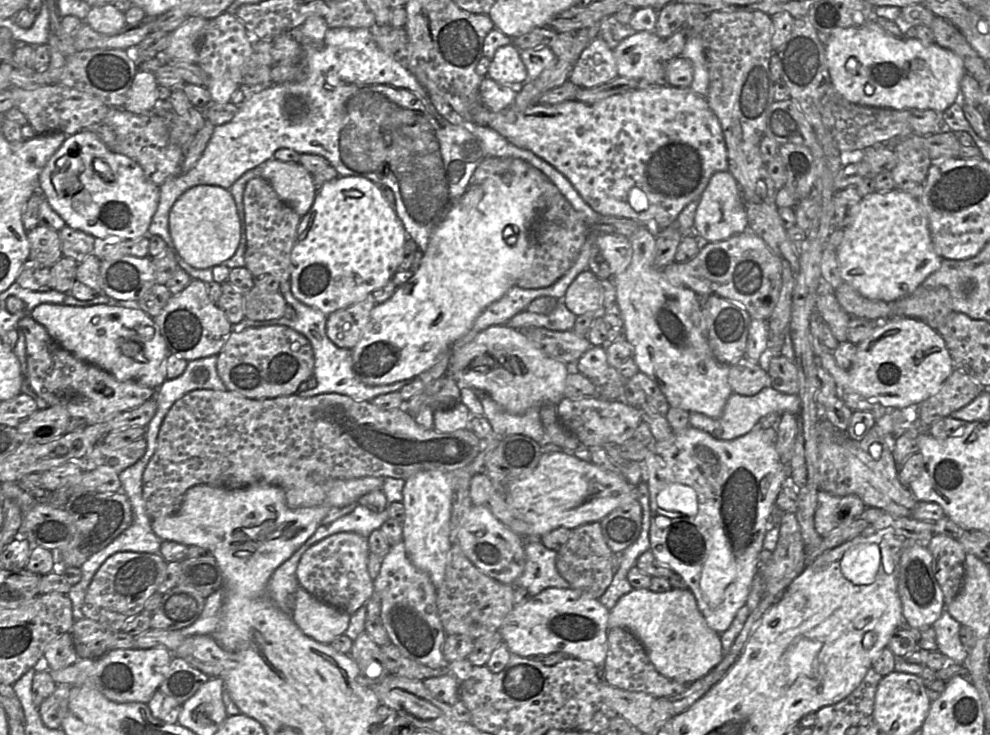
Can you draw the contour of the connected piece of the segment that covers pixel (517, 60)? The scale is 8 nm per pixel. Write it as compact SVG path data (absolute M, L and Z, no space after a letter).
M511 43L497 49L488 68L488 77L500 84L521 86L527 80L520 50Z

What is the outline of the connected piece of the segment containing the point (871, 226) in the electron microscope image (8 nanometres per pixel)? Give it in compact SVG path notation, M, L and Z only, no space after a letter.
M894 188L862 197L851 223L843 230L843 239L837 248L841 278L866 298L895 301L908 296L941 266L943 258L933 245L928 217L918 198L908 192Z

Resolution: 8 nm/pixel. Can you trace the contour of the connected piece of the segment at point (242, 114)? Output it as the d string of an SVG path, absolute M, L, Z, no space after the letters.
M299 27L291 30L290 33L304 48L304 56L307 67L306 78L299 82L273 84L261 91L256 91L250 96L247 96L240 105L237 105L239 107L239 110L231 121L214 127L212 136L195 166L186 173L180 173L178 175L169 177L159 186L159 203L157 210L152 217L148 229L148 234L150 236L160 236L165 241L167 247L170 248L173 253L177 252L177 250L173 244L169 231L169 213L176 200L184 192L197 185L214 185L225 189L230 189L233 183L244 173L273 158L274 153L280 148L293 149L300 154L320 155L329 161L329 163L338 172L339 176L363 177L371 180L379 186L389 187L395 195L395 212L402 222L408 238L413 239L417 243L421 252L426 251L432 232L446 218L452 207L466 192L468 187L471 185L471 178L476 168L486 157L516 157L530 163L542 171L553 182L553 184L559 189L559 191L570 202L575 210L583 212L584 214L596 214L596 212L583 200L581 195L563 174L561 174L556 168L547 163L545 160L535 155L533 152L515 146L492 128L480 126L476 123L464 123L464 125L457 125L452 124L446 120L442 115L439 114L434 104L432 103L428 92L421 86L415 76L407 69L405 64L386 54L378 47L371 34L370 29L344 27L328 28L322 44L313 44L312 41L303 37L300 33Z

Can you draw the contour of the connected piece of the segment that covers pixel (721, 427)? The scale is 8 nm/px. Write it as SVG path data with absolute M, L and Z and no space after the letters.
M769 386L754 396L743 396L733 392L719 418L711 418L699 412L691 412L689 422L692 427L705 431L718 440L734 440L757 428L760 419L770 413L778 413L781 416L784 413L790 413L798 417L801 408L802 400L799 395L784 394Z

